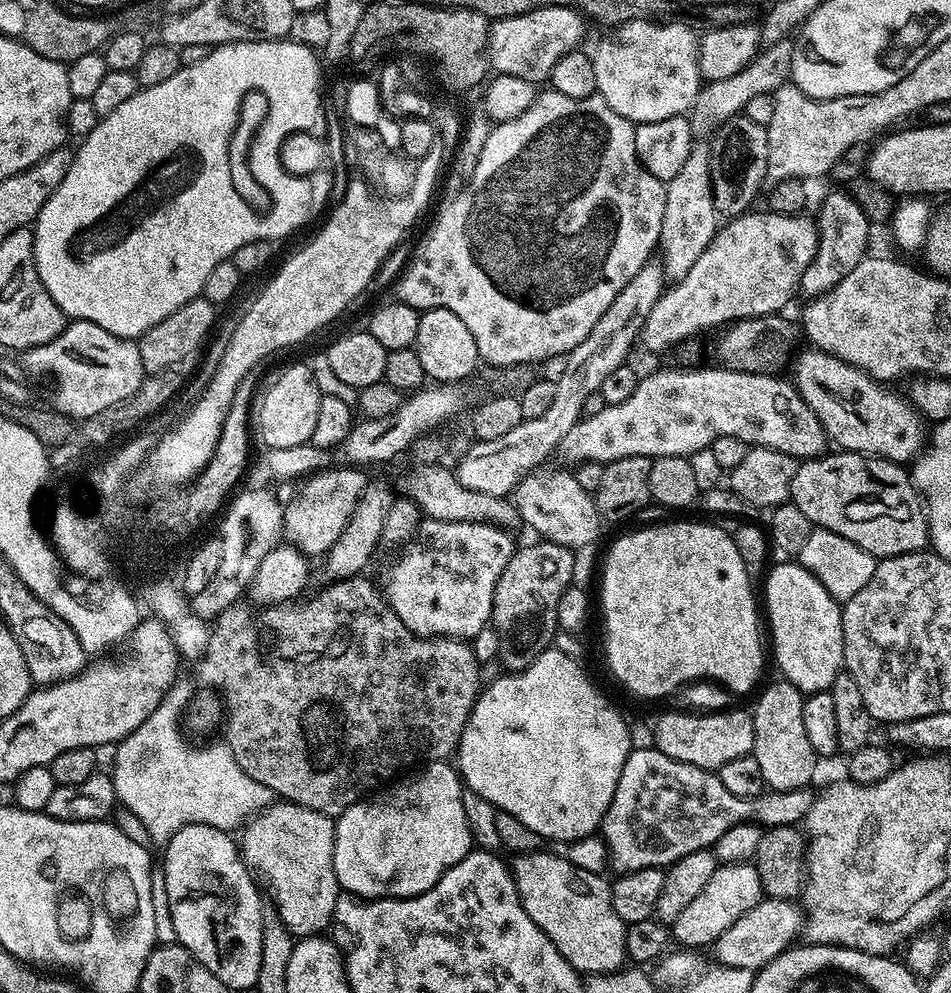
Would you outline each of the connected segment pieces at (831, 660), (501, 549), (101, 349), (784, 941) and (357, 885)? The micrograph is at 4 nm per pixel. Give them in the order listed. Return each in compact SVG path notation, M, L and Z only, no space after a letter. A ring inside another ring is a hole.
M784 562L788 564L773 563L767 569L764 584L764 596L762 592L762 604L768 607L768 616L766 612L766 624L772 627L772 644L770 640L770 648L776 651L776 664L780 667L779 675L783 679L788 680L799 692L811 694L813 692L827 692L832 687L834 678L844 668L844 635L842 634L842 618L840 617L841 605L826 590L826 586L822 586L822 582L818 582L818 578L814 578L814 574L810 574L810 570L806 570L799 562Z
M421 519L419 528L410 540L399 549L400 561L392 568L392 573L388 576L388 592L386 588L386 599L388 605L402 618L402 622L415 636L452 636L455 640L472 639L479 634L481 630L489 627L492 619L492 603L494 602L494 590L498 586L498 578L502 578L502 570L506 570L506 562L510 562L514 551L512 544L513 533L505 530L494 523L486 521L438 521L431 519Z
M72 320L64 331L50 342L23 353L25 373L52 376L56 389L52 392L51 407L71 416L73 421L88 420L94 414L130 398L146 375L142 354L136 340L127 340L102 330L94 322Z
M765 898L754 906L754 910L746 910L722 938L718 938L714 945L717 965L738 970L750 970L755 973L757 968L766 966L778 954L782 954L793 944L797 943L801 935L806 917L799 903L791 900L773 900Z
M436 760L408 775L400 778L405 780L397 779L388 786L393 788L385 787L371 798L359 799L335 817L334 874L341 889L353 897L370 901L385 898L405 900L407 896L420 896L430 890L430 886L434 886L446 870L462 862L462 858L473 851L470 822L466 822L466 806L462 806L465 789L459 771L451 763Z

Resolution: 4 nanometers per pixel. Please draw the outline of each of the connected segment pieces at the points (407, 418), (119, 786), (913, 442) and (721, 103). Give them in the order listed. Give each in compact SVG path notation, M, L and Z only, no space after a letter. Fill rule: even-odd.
M433 383L409 395L400 403L394 414L386 414L386 418L361 419L353 423L352 433L342 445L342 453L349 465L368 466L364 464L384 464L395 456L406 453L416 441L427 434L433 433L439 424L456 416L464 408L464 392L459 383ZM432 387L432 388L431 388Z
M177 678L172 684L172 689L164 695L162 702L154 710L154 714L150 714L150 718L146 718L146 722L142 722L138 730L134 730L125 740L115 745L116 765L110 768L117 801L128 807L129 814L144 827L145 834L154 843L160 844L159 846L167 845L169 838L178 830L182 830L182 826L191 824L214 826L218 830L231 833L232 828L239 829L256 813L269 808L274 802L274 793L262 786L262 782L254 782L254 778L250 778L250 774L246 774L246 770L242 770L238 762L234 762L234 754L227 744L217 742L199 748L196 744L188 744L187 738L179 732L180 724L182 728L182 717L194 695L193 681L184 679Z
M809 347L795 357L794 383L800 396L814 410L818 422L822 422L825 437L836 443L837 449L861 452L863 456L880 456L895 464L907 465L926 447L926 421L917 412L912 401L891 392L873 376L867 376L861 368L842 362L829 352Z
M787 39L779 40L777 44L767 45L742 70L738 70L738 74L733 74L730 78L707 81L698 92L690 111L693 133L700 138L704 138L704 135L707 137L709 133L715 133L716 129L727 120L741 115L750 98L767 92L775 93L777 88L789 83L792 49L793 45Z

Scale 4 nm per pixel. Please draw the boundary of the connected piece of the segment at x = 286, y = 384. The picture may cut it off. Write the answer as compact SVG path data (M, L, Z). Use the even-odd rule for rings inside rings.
M307 363L292 364L268 389L260 400L260 409L254 412L254 432L265 449L282 446L302 446L311 441L318 419L321 392L315 384Z

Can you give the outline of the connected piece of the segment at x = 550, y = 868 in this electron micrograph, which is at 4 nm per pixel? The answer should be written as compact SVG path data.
M548 851L517 855L513 859L516 861L511 861L510 871L526 914L577 972L600 976L603 972L621 971L628 960L628 930L622 918L614 914L609 881L604 881L601 873L578 870L567 855L555 856Z

